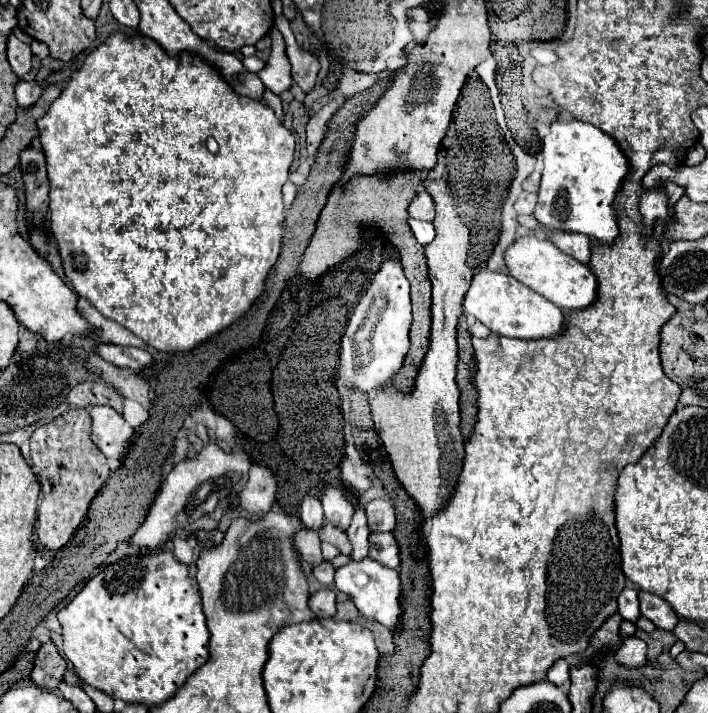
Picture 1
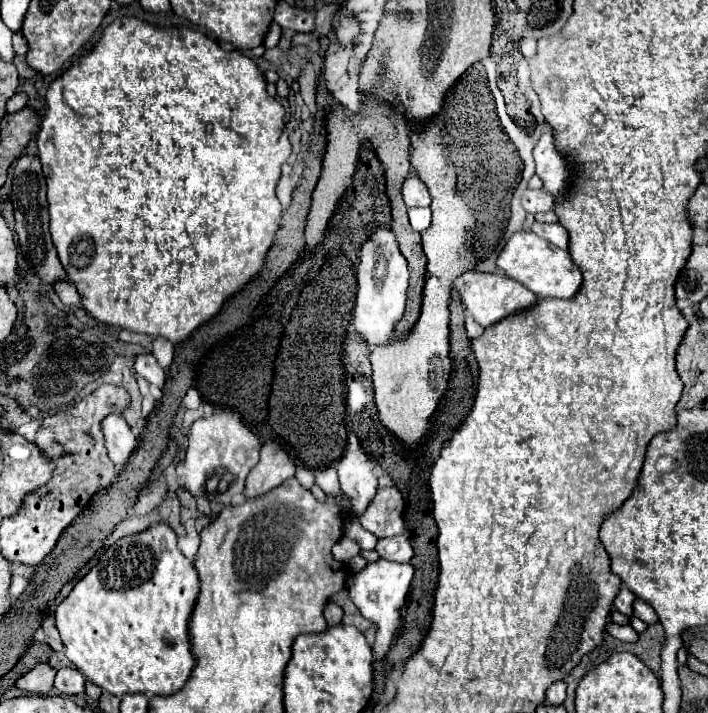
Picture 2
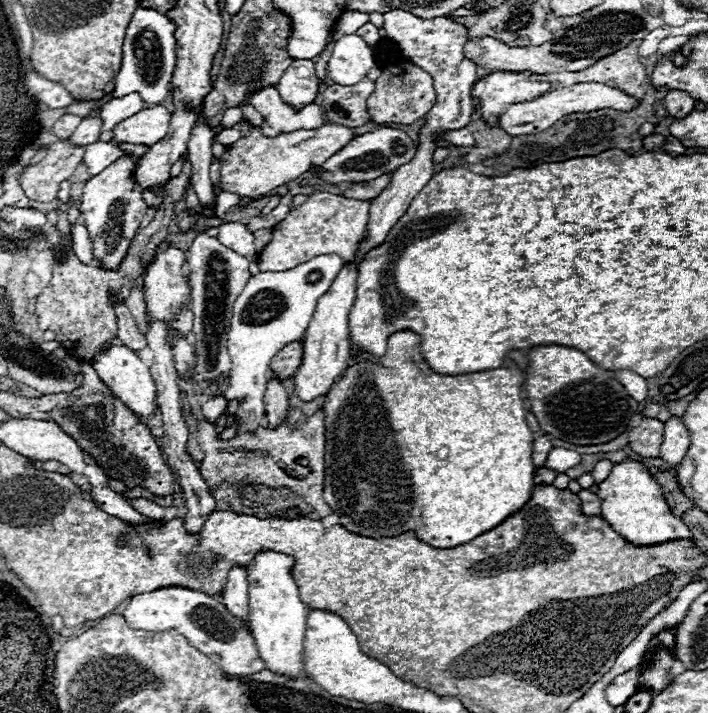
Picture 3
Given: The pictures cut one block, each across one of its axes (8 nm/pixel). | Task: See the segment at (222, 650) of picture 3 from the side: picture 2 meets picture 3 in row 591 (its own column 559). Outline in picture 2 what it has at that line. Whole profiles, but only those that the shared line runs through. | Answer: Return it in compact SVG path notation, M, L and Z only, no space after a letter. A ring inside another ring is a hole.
M550 132L542 134L534 146L536 174L544 182L544 190L552 196L562 196L566 192L566 182L570 180L570 168L564 156L554 148L554 138Z

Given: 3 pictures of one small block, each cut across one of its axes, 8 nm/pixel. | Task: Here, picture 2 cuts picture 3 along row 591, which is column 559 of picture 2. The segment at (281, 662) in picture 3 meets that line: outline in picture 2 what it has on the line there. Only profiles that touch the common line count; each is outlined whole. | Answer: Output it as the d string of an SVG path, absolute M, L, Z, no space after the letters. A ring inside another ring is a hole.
M516 232L506 246L502 248L496 266L508 276L524 284L528 290L532 290L538 298L572 298L580 284L582 284L582 274L578 266L572 262L570 254L566 250L560 250L558 246L550 244L548 240L532 234L532 232Z

